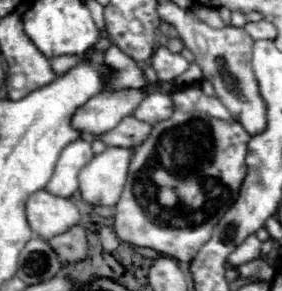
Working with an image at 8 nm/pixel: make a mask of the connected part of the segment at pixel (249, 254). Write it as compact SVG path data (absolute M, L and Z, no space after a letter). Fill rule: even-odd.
M251 234L243 244L239 244L231 254L229 254L229 262L233 266L241 266L253 258L259 256L259 250L261 250L261 242L257 240L255 234Z

